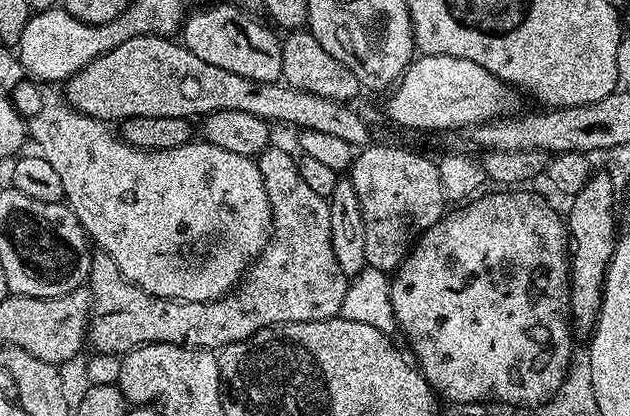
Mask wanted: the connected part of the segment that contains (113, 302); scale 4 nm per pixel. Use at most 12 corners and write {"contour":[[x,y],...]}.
{"contour":[[269,147],[270,240],[217,301],[171,301],[93,252],[89,346],[219,351],[325,321],[348,290],[330,211]]}

